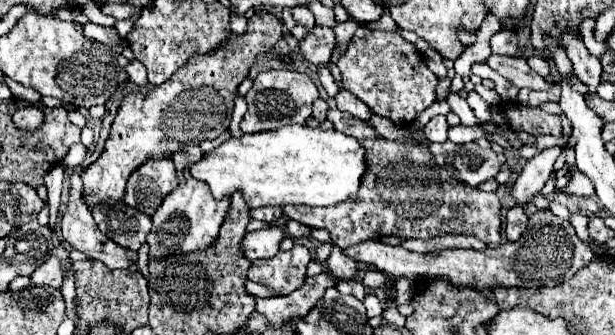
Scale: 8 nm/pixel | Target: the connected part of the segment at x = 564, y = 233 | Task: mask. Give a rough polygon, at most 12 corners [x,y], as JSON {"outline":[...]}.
{"outline":[[531,215],[491,253],[343,249],[385,275],[463,287],[551,287],[595,259],[569,221]]}

